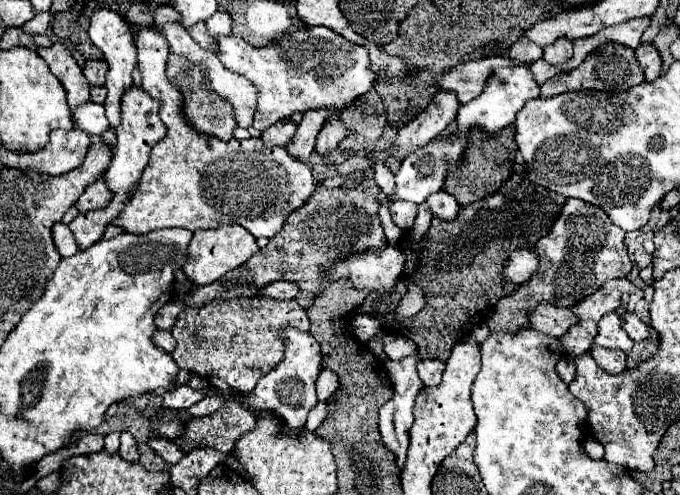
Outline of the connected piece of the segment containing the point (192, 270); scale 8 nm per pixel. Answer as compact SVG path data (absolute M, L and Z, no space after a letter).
M221 225L215 229L197 231L197 233L193 233L193 237L189 241L189 253L187 253L187 261L183 265L183 273L187 275L187 279L193 285L209 285L215 279L219 279L221 275L225 275L227 271L243 265L257 251L259 251L257 239L241 225Z

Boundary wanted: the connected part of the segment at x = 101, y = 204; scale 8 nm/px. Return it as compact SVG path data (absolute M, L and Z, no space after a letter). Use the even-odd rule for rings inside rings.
M99 177L95 183L85 187L83 195L77 199L77 209L79 209L79 213L87 213L87 211L95 211L95 209L105 209L111 203L111 199L113 199L113 193L105 185L105 179Z

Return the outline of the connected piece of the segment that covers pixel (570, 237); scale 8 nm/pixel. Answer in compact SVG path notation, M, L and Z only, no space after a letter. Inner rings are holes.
M567 199L563 203L563 209L561 209L559 217L557 217L557 220L551 227L551 233L545 235L543 239L539 239L537 245L535 245L535 251L537 251L539 257L541 257L539 251L545 251L545 255L549 255L549 259L551 259L549 271L539 281L531 279L529 283L521 285L515 291L515 299L503 299L505 309L511 311L511 315L515 317L517 325L527 327L529 325L527 313L533 311L539 303L553 303L557 307L573 307L579 301L583 301L585 297L593 295L607 281L617 279L617 277L627 277L629 271L631 271L631 267L633 267L633 263L631 263L629 255L627 255L627 247L625 247L623 239L625 239L625 231L621 227L617 227L615 223L611 223L609 215L601 207L589 205L589 203L585 203L581 199Z

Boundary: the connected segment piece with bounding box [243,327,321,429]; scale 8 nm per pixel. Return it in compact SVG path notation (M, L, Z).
M295 327L283 329L283 345L285 345L285 359L279 363L269 375L265 375L255 391L243 399L245 405L249 405L251 411L271 409L279 413L289 429L301 429L307 421L309 409L317 403L315 395L315 379L321 373L321 347L319 343L309 335Z

